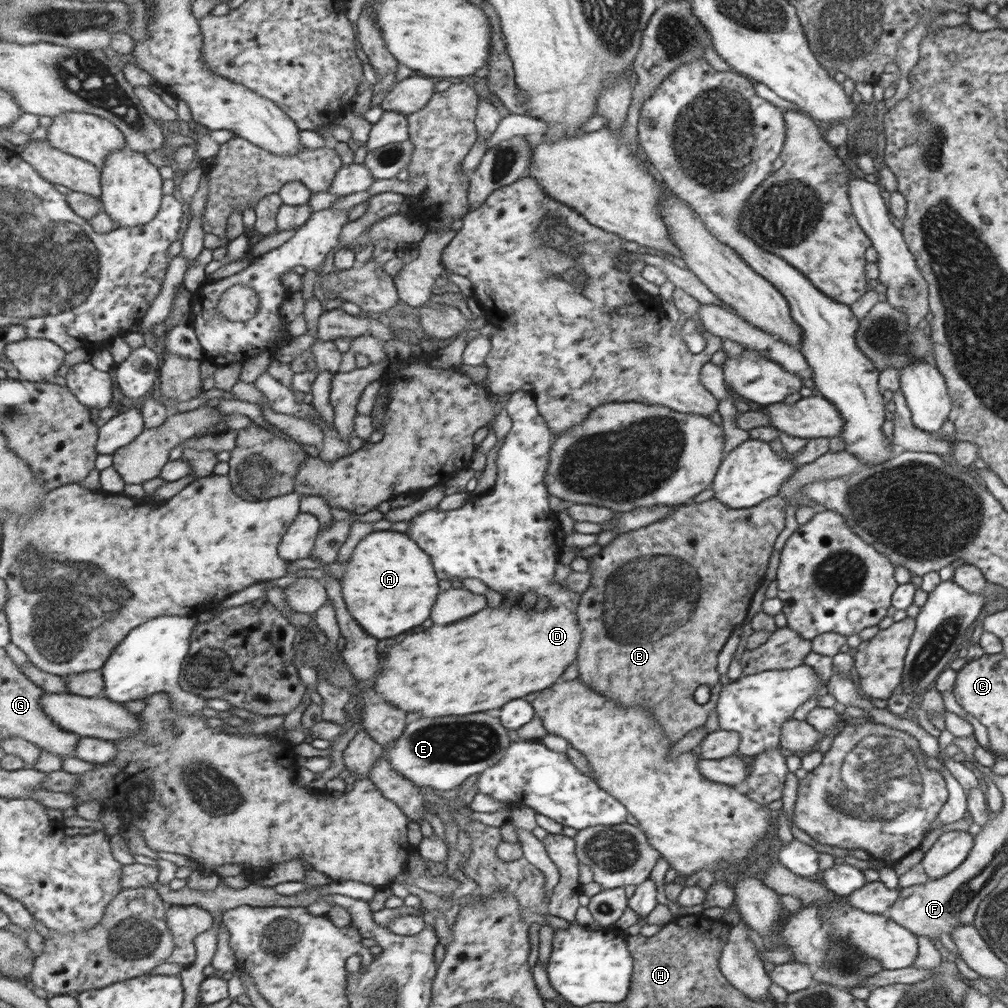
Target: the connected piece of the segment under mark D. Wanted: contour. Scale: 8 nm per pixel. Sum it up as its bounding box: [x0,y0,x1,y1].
[372,599,584,721]

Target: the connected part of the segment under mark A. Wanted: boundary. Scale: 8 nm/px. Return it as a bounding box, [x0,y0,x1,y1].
[343,530,437,640]

